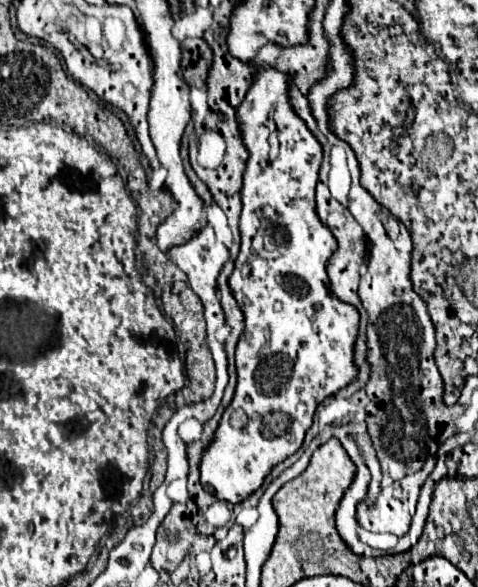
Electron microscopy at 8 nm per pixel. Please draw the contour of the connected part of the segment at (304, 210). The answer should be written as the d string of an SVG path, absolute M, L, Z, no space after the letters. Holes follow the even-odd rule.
M254 65L254 81L238 107L236 121L250 157L246 161L240 193L242 245L228 281L234 299L238 305L242 305L246 333L236 345L238 383L234 399L224 409L218 429L212 435L212 443L204 449L200 459L202 487L228 503L244 501L262 485L264 477L276 463L298 451L304 441L304 433L312 425L316 407L328 395L354 381L356 367L352 361L352 347L358 333L358 311L352 305L338 301L328 287L326 263L336 249L336 239L318 219L314 201L322 147L288 103L288 77L284 73L266 71L264 67ZM272 109L280 137L280 155L274 159L274 163L268 159L268 115ZM236 265L242 265L242 269L248 265L248 275L244 277L242 269L236 273ZM276 303L280 303L280 311L276 311Z

